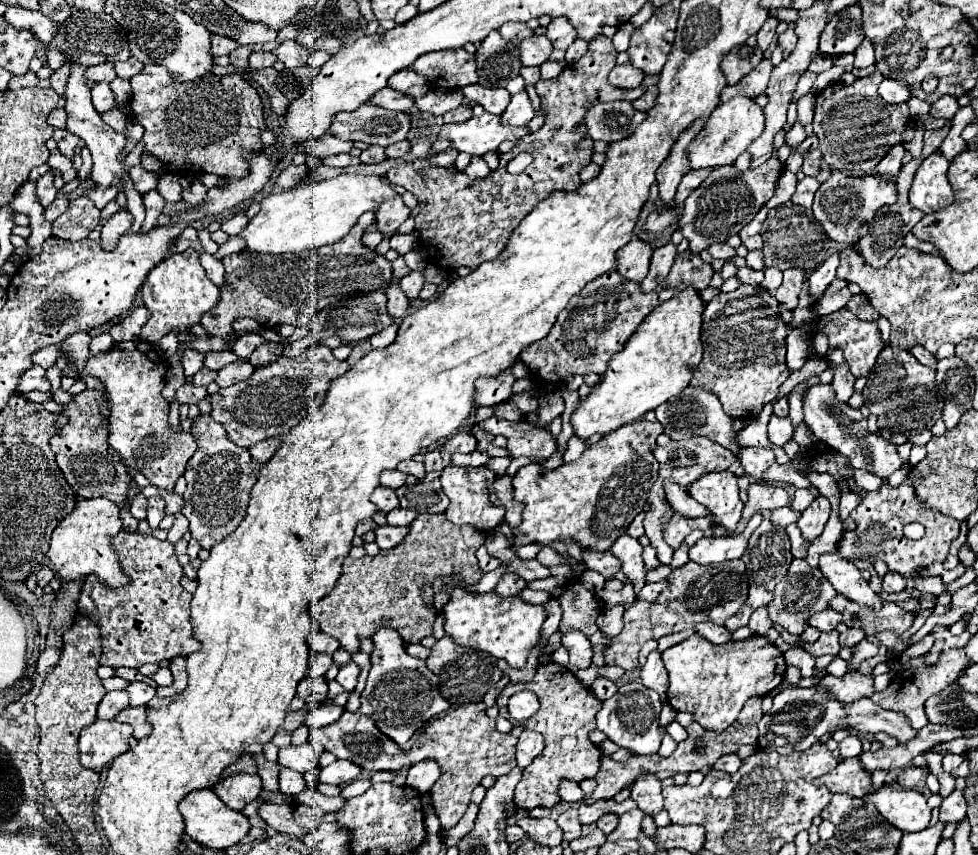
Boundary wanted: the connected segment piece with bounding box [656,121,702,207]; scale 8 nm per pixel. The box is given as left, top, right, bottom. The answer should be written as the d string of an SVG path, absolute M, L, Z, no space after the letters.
M696 121L692 129L688 129L686 133L682 133L682 137L678 137L672 153L668 155L666 163L662 163L656 171L656 183L658 183L658 193L660 193L660 201L664 205L676 207L674 203L674 193L676 187L680 183L680 179L688 173L688 161L684 161L684 149L690 145L690 141L694 139L696 131L702 127L702 121Z

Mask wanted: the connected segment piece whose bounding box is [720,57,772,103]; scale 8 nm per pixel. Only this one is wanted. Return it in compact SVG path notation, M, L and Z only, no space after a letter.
M764 57L764 59L758 63L756 69L752 69L746 77L742 77L742 81L738 81L738 85L734 85L734 87L726 87L726 89L722 91L720 103L728 101L728 99L734 97L734 95L756 97L756 95L764 93L764 89L766 89L766 85L768 85L770 71L772 71L772 63L770 63L770 59Z

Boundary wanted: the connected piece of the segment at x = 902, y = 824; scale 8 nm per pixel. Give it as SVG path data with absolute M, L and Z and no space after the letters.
M884 785L882 789L866 795L878 813L898 827L900 831L922 831L930 823L930 807L926 797L914 789Z

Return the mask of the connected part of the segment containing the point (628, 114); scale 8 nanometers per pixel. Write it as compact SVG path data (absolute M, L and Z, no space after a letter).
M628 101L596 103L586 111L586 129L594 141L618 141L632 135L636 125L644 121L646 113L632 109Z

